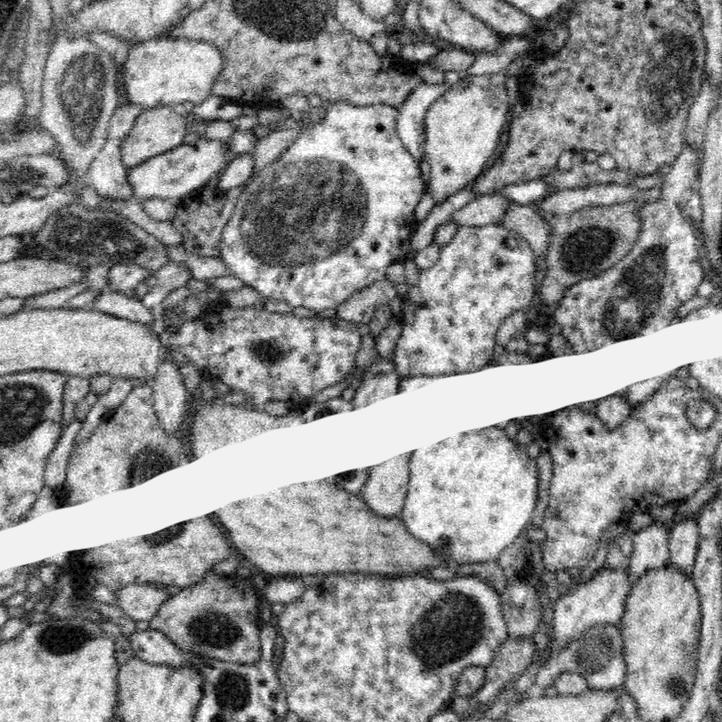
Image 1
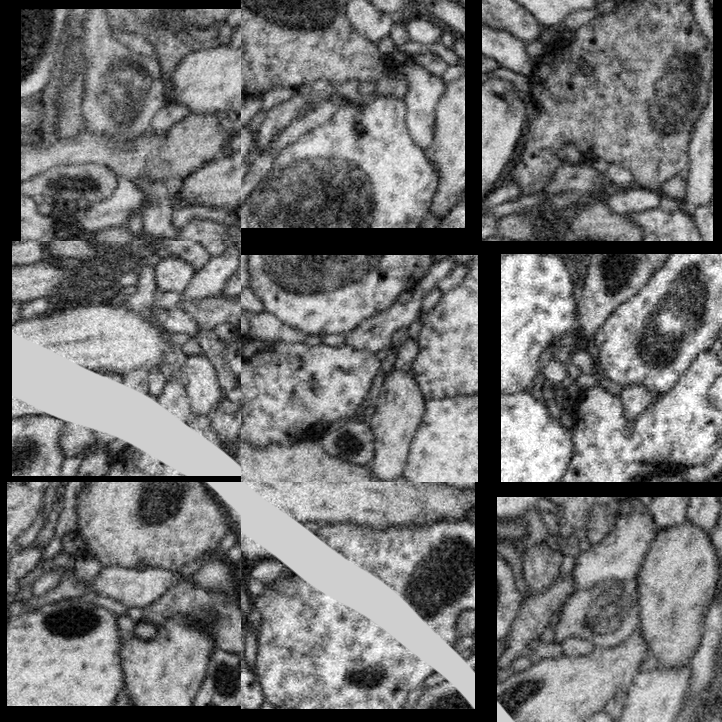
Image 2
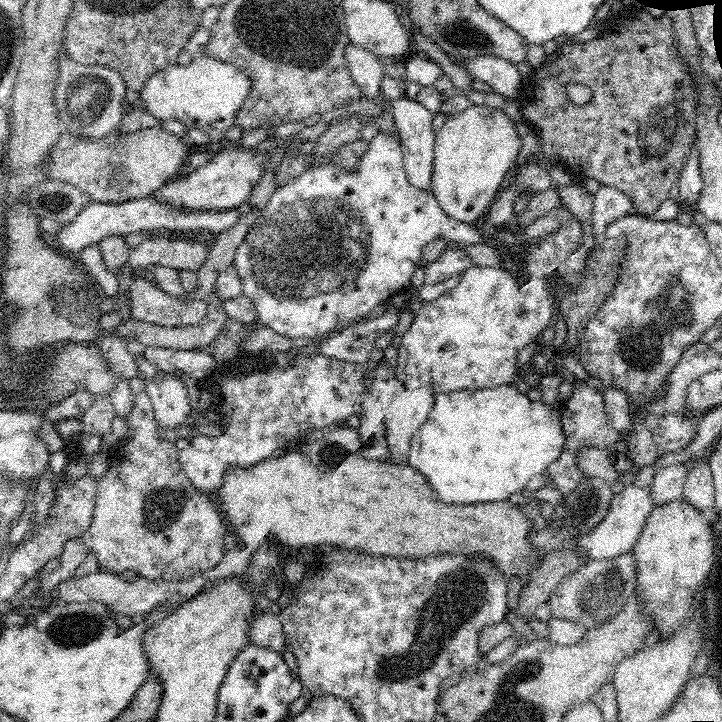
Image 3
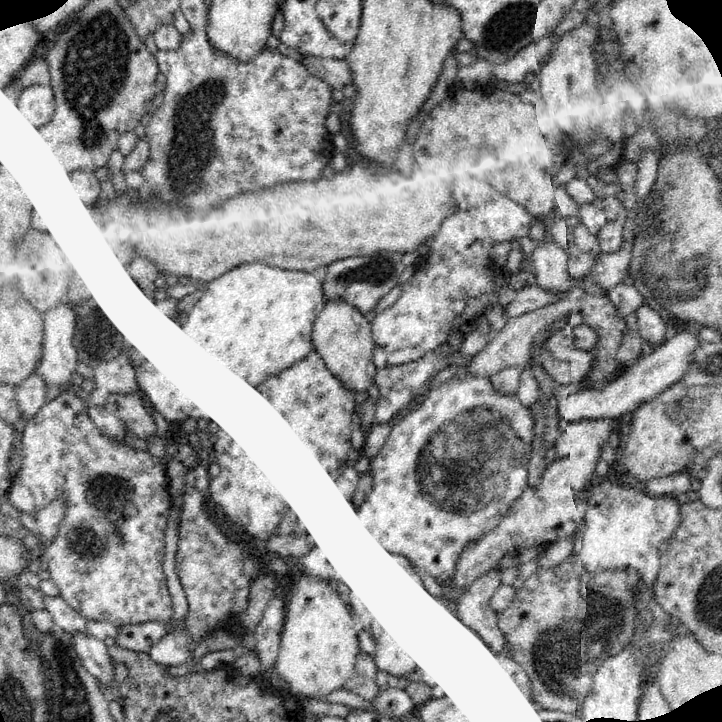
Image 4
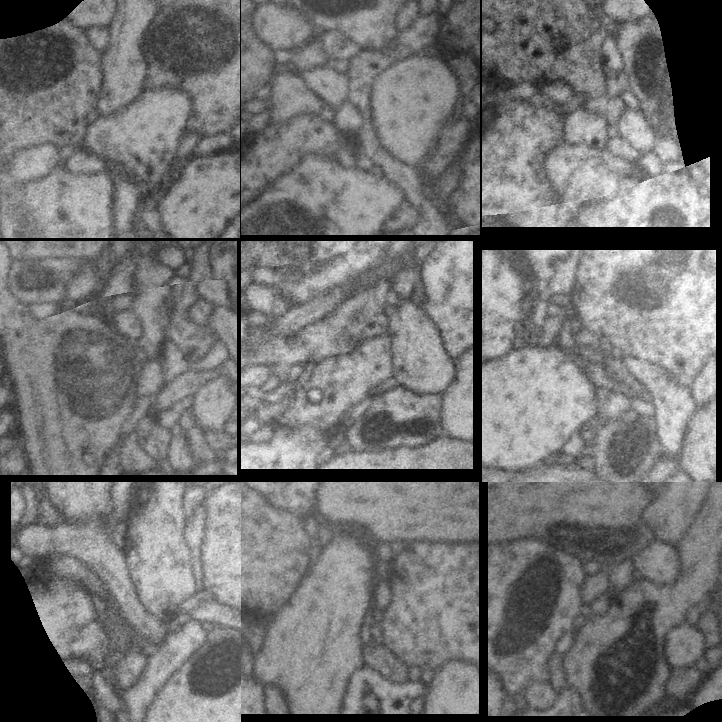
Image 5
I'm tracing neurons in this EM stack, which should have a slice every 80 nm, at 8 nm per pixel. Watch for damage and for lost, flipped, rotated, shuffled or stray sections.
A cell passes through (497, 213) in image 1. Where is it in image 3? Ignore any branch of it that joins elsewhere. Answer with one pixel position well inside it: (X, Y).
(455, 261)

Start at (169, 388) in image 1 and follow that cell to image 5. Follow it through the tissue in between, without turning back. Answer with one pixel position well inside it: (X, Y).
(214, 401)

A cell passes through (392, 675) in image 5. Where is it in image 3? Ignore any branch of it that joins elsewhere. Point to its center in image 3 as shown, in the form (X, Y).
(267, 631)

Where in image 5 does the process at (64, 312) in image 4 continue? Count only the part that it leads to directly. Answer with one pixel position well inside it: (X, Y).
(674, 404)

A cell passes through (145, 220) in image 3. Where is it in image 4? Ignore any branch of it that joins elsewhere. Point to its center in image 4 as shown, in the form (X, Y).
(645, 378)

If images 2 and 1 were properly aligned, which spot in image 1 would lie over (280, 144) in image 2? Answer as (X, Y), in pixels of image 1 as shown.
(277, 147)

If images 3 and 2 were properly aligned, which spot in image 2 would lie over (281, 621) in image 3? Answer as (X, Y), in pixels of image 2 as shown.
(249, 636)

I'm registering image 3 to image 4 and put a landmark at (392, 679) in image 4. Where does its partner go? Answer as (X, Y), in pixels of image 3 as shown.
(424, 92)

